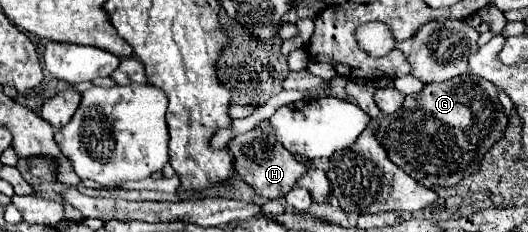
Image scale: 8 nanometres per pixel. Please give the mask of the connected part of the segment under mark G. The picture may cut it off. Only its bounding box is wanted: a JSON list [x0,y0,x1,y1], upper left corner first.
[377,72,507,188]

